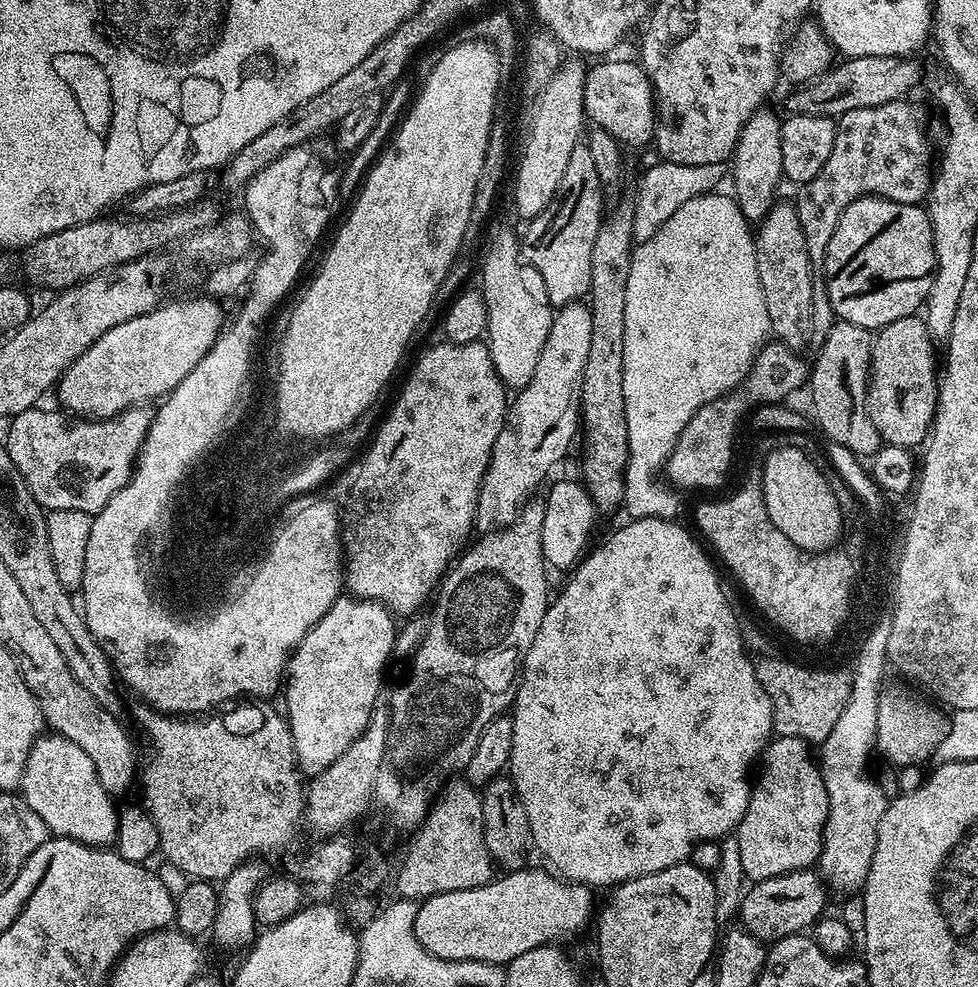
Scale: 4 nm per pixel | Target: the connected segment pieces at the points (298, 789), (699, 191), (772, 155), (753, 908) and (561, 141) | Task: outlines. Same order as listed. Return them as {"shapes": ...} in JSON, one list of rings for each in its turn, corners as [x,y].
{"shapes":[[[[240,702],[235,706],[237,708],[229,707],[227,710],[217,711],[215,714],[204,714],[199,718],[181,718],[179,716],[168,715],[163,712],[156,711],[155,708],[149,708],[147,706],[140,706],[140,709],[136,712],[136,720],[140,723],[140,728],[142,731],[148,735],[148,740],[152,743],[152,749],[148,752],[148,761],[143,761],[142,764],[142,784],[144,780],[144,802],[142,802],[143,807],[146,809],[146,812],[149,816],[152,817],[153,822],[157,826],[158,838],[160,839],[159,851],[164,854],[163,859],[169,864],[178,866],[178,870],[185,872],[189,878],[192,880],[207,880],[209,882],[222,882],[224,881],[233,870],[236,869],[239,864],[251,861],[253,858],[260,858],[260,855],[268,856],[271,852],[280,852],[292,839],[296,836],[296,827],[301,827],[302,817],[304,815],[304,801],[306,799],[306,784],[305,781],[300,781],[300,776],[302,777],[301,769],[298,767],[296,762],[296,751],[294,750],[294,742],[292,741],[292,731],[288,728],[287,719],[283,715],[280,716],[271,708],[271,703],[268,702]]],[[[669,160],[652,164],[640,176],[640,185],[636,188],[636,197],[631,201],[634,206],[633,241],[649,240],[659,228],[669,220],[690,198],[712,194],[717,191],[720,183],[725,183],[726,168],[724,164],[710,166],[682,166]]],[[[759,110],[742,126],[736,149],[730,157],[730,184],[737,206],[750,222],[759,222],[777,199],[776,187],[782,184],[782,146],[780,145],[781,117],[772,112]]],[[[803,868],[797,872],[787,872],[774,878],[755,881],[745,891],[740,911],[739,923],[754,938],[765,942],[775,942],[787,936],[807,933],[817,920],[825,915],[824,903],[830,897],[819,871]]],[[[580,58],[565,59],[553,74],[553,81],[548,83],[542,102],[530,112],[532,125],[520,152],[520,169],[516,172],[516,185],[512,188],[516,212],[524,222],[531,222],[554,198],[558,182],[562,182],[562,174],[566,174],[566,162],[570,162],[570,154],[574,154],[581,143],[580,127],[586,124],[584,83],[588,77],[588,68],[583,62]]]]}

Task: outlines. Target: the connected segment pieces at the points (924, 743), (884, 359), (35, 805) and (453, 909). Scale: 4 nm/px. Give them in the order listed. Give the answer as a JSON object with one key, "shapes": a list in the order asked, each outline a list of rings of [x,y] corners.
{"shapes":[[[[892,688],[881,691],[878,702],[878,734],[876,735],[876,750],[887,759],[889,765],[901,768],[906,765],[925,763],[931,759],[948,736],[951,728],[951,717],[935,703],[928,703],[911,692],[913,689]]],[[[919,315],[898,318],[875,333],[872,342],[872,361],[868,371],[868,413],[884,444],[916,450],[927,441],[932,421],[936,419],[936,399],[940,396],[938,383],[938,356],[928,327]]],[[[41,735],[28,752],[28,765],[19,786],[25,802],[46,822],[53,837],[64,836],[79,844],[108,846],[117,836],[118,808],[98,782],[98,770],[89,756],[65,736]]],[[[525,866],[517,870],[517,872],[509,872],[507,874],[497,875],[489,884],[483,884],[477,888],[470,890],[450,890],[443,892],[437,896],[429,896],[420,904],[420,909],[416,915],[416,935],[420,938],[420,944],[430,954],[434,954],[438,958],[446,958],[447,960],[473,960],[474,962],[490,962],[491,964],[507,965],[514,958],[518,958],[518,954],[526,954],[526,950],[534,950],[541,948],[543,944],[552,944],[560,942],[556,940],[564,940],[567,936],[572,936],[575,932],[580,932],[584,927],[591,925],[594,920],[594,904],[592,908],[593,889],[587,884],[573,884],[565,882],[559,875],[553,874],[551,871],[543,872],[540,868],[532,868],[533,866]]]]}

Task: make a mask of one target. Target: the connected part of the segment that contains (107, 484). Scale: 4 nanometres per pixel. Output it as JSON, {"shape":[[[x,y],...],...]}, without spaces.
{"shape":[[[37,406],[11,417],[9,424],[12,425],[8,428],[6,441],[10,462],[14,462],[18,474],[22,474],[30,494],[34,494],[36,501],[48,512],[74,510],[95,514],[104,509],[106,502],[110,502],[110,498],[114,498],[122,486],[126,486],[135,472],[136,460],[152,425],[153,409],[137,406],[106,420],[76,418],[71,421],[73,424],[68,424],[69,417],[63,411],[60,412],[47,412],[44,406]]]}

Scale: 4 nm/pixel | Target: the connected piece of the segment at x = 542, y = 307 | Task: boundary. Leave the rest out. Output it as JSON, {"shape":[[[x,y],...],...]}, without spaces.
{"shape":[[[500,232],[484,256],[480,284],[488,319],[486,343],[494,370],[505,388],[519,390],[530,382],[542,346],[546,346],[550,334],[554,305],[546,294],[546,282],[542,282],[542,274],[538,274],[532,264],[522,259],[522,244],[518,236],[512,232]]]}

